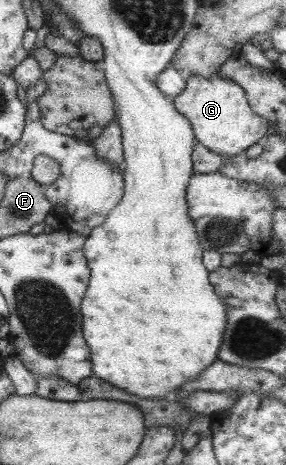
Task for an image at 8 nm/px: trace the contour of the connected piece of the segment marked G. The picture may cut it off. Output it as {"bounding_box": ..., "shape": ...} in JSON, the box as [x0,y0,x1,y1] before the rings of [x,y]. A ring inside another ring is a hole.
{"bounding_box":[171,73,268,157],"shape":[[[217,73],[210,78],[190,75],[185,80],[184,89],[171,100],[174,109],[189,121],[197,143],[220,157],[236,156],[240,150],[246,150],[252,144],[260,142],[262,134],[266,132],[268,123],[249,107],[245,90],[240,85],[234,84],[232,80],[224,80]]]}

